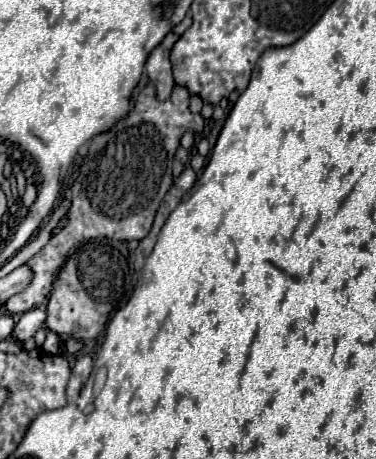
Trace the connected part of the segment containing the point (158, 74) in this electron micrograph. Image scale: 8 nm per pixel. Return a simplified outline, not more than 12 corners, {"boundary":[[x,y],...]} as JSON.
{"boundary":[[177,33],[149,53],[145,63],[157,87],[157,99],[165,101],[173,91],[169,49]]}

